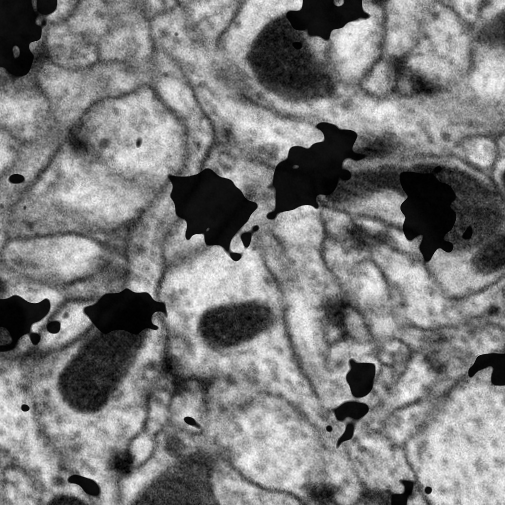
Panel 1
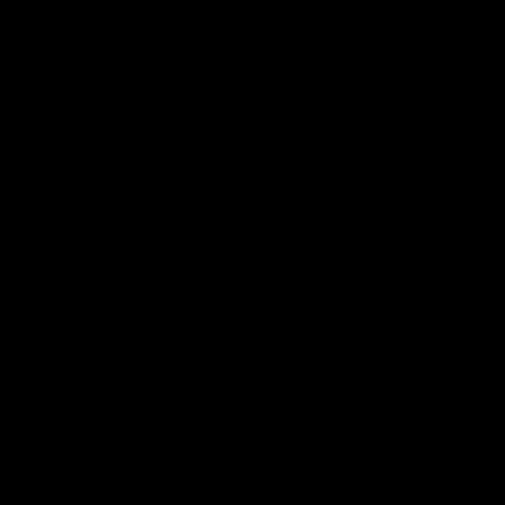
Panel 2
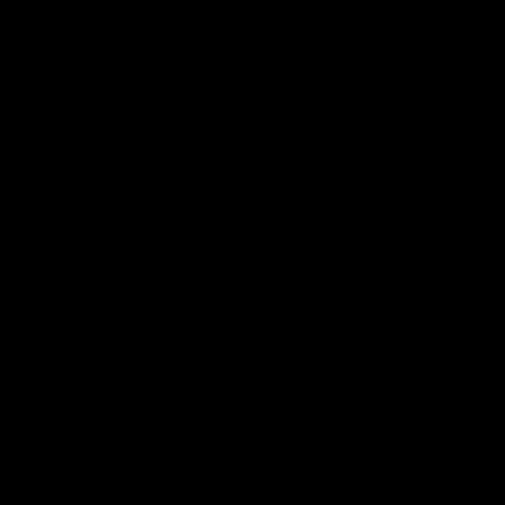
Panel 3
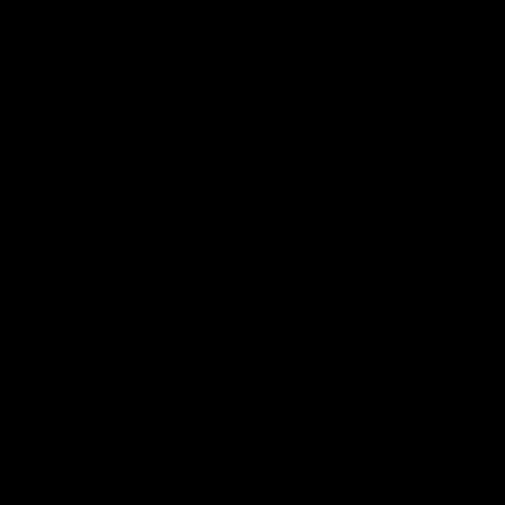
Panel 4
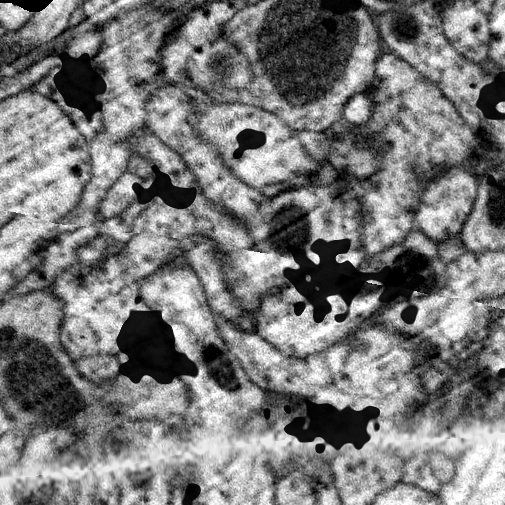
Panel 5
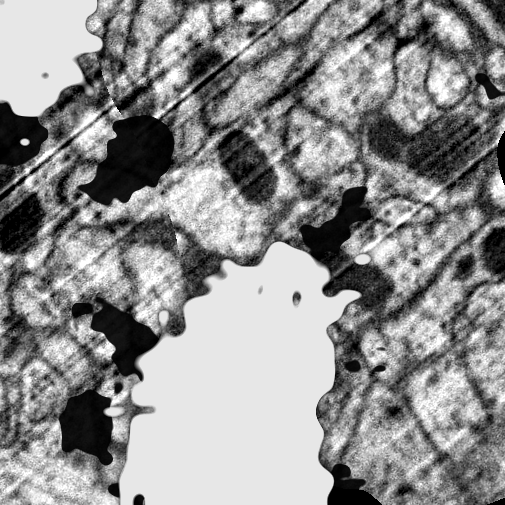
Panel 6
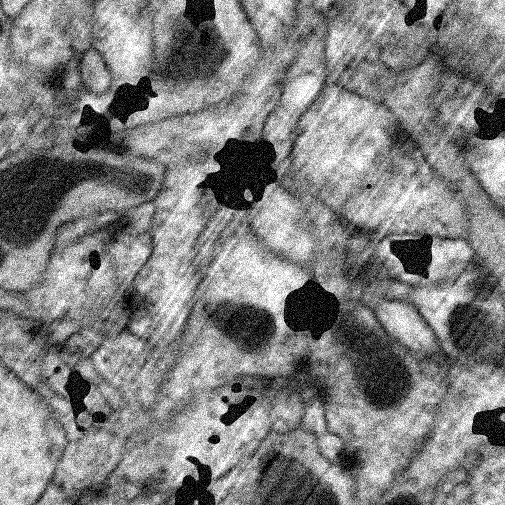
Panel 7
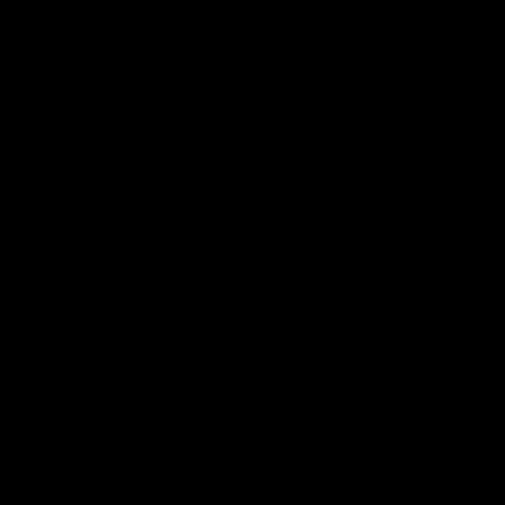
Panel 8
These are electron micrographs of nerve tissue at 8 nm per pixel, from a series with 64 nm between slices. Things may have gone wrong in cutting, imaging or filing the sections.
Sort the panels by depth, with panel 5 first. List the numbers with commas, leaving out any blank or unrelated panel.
5, 7, 1, 6

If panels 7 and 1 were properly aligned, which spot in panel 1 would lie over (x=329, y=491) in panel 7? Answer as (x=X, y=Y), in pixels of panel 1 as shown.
(x=140, y=493)

